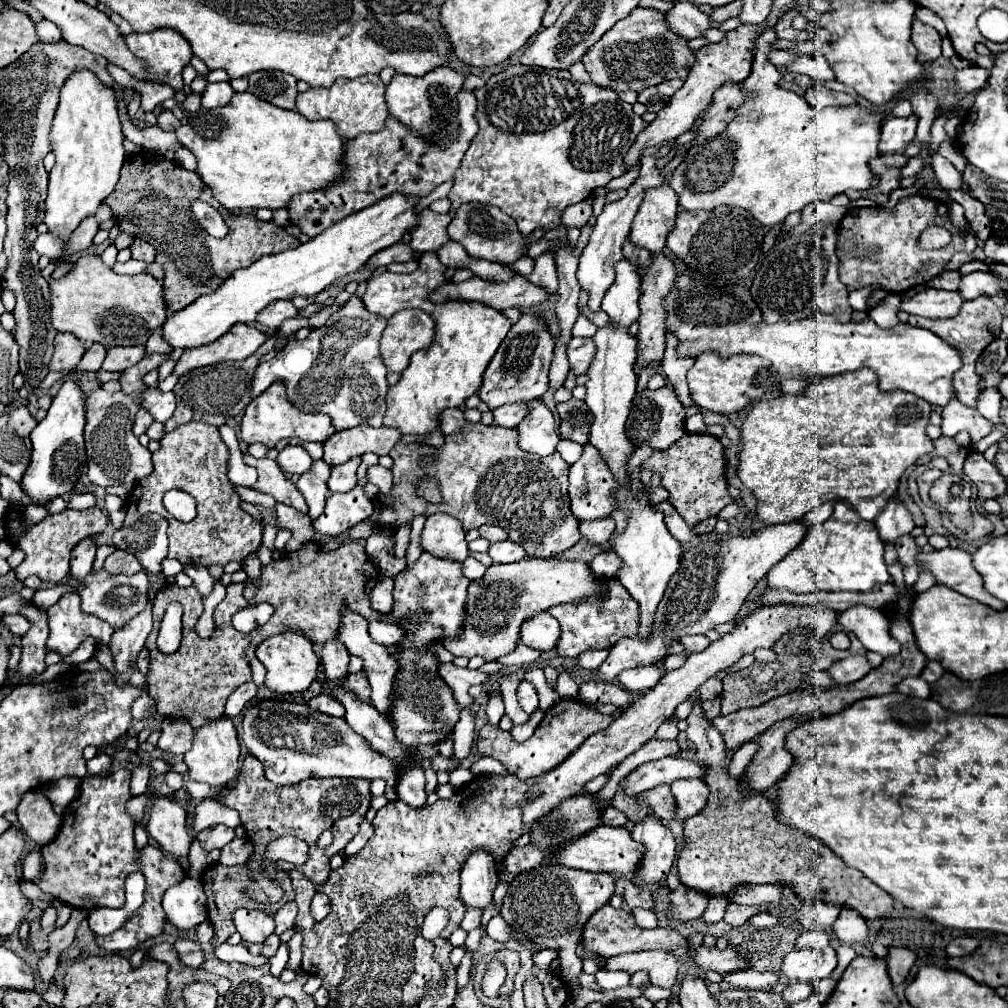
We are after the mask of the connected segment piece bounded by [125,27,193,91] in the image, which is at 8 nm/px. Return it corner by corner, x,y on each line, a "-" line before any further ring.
159,27
149,33
131,33
125,37
125,43
147,63
155,81
167,83
177,91
183,89
181,71
193,57
193,51
181,33

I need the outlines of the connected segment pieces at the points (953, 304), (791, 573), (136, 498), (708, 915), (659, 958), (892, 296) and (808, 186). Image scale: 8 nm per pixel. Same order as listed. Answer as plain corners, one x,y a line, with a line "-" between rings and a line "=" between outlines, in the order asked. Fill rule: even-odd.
927,289
917,293
909,301
901,303
901,309
929,319
947,319
955,317
963,305
963,297
957,291
941,291
941,289
=
837,501
833,515
807,529
801,543
789,551
769,573
767,585
771,589
789,589
793,593
815,591
861,591
867,593
889,581
883,561
883,541
875,523
865,521
845,501
=
191,421
191,423
185,423
185,425
177,427
171,433
165,433
165,437
161,439
161,447
153,453
153,467
155,467
153,473
147,475
145,479
139,479
135,483
135,489
129,495
131,503
126,512
122,527
133,525
143,513
159,513
159,515
163,515
169,521
169,557
177,559
181,565
205,565
205,567
209,567
213,563
227,565
229,561
243,561
245,555
255,553
259,549
263,525
261,525
259,519
253,519
249,513
245,513
241,509
243,499
235,491
231,481
227,479
227,461
229,461
229,449
221,441
219,431
213,425
-
169,489
183,489
183,491
187,491
187,493
191,493
195,497
195,501
197,501
197,517
193,521
189,521
189,523
177,521
165,509
163,495
-
211,527
219,529
219,535
215,539
209,537
209,529
=
709,899
709,905
707,905
705,913
703,913
703,919
707,923
719,923
719,921
723,921
727,903
729,903
729,899
=
639,951
639,953
625,953
605,961
609,971
627,971
629,975
637,971
645,971
653,985
671,989
677,981
677,957
665,951
=
889,293
887,295
887,301
881,299
873,309
871,309
871,319
883,327
883,329
891,329
899,323
899,303
901,303
901,297
897,293
=
765,27
759,31
759,35
753,39
753,71
743,81
743,89
745,93
749,93
747,101
735,111
735,119
721,135
705,143
693,145
687,151
683,163
671,173
669,187
677,193
679,207
683,211
713,211
721,205
741,207
765,227
773,227
781,223
789,213
801,211
807,203
829,201
837,193
845,193
849,189
863,191
875,185
867,161
879,155
877,143
881,115
871,115
861,107
825,107
817,111
807,103
807,99
795,95
793,91
782,89
778,85
782,77
781,71
767,59
773,47
771,43
765,43
777,39
779,37
775,35
773,27

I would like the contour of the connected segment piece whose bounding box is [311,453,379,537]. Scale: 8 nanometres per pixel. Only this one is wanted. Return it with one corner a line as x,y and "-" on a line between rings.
365,453
361,457
361,461
363,463
360,463
357,469
359,480
357,489
353,489
349,493
333,493
327,499
327,507
321,513
321,517
311,521
311,525
317,533
337,537
373,513
373,503
371,503
371,499
365,497
362,486
367,480
367,469
378,464
379,456
375,453

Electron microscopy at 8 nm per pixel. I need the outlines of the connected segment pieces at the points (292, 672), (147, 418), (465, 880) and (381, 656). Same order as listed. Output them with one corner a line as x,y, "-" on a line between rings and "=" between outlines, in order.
281,633
277,637
265,639
257,647
257,659
267,669
265,685
277,693
301,693
301,691
309,689
309,685
317,677
317,671
321,665
321,659
313,651
313,643
299,633
=
139,411
137,413
137,417
135,417
135,423
133,423
133,433
139,437
139,435
143,435
147,429
149,429
149,425
153,423
153,417
149,415
149,411
=
475,851
461,869
459,897
465,907
483,911
491,903
497,883
497,867
491,855
485,851
=
345,613
345,623
341,625
339,641
349,649
351,655
357,655
357,657
363,659
363,663
365,663
363,669
367,671
367,677
369,677
369,683
371,683
373,705
375,705
377,711
381,711
381,715
389,717
389,709
393,705
393,687
395,687
397,673
399,673
399,663
397,663
397,657
385,645
379,645
371,639
367,627
369,627
369,623
365,619
361,619
361,615

